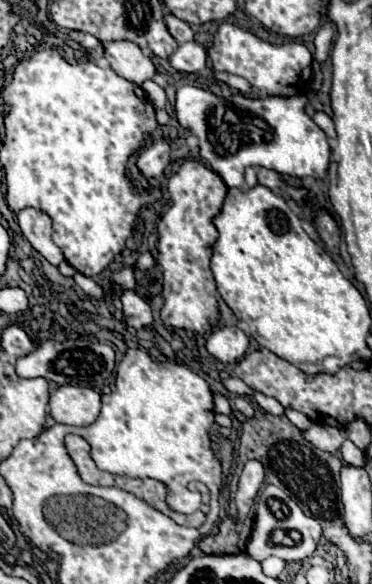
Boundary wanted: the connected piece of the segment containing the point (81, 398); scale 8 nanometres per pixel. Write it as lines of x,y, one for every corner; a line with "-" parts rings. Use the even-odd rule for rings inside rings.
60,386
50,394
50,414
68,426
90,426
100,414
100,394
82,386

